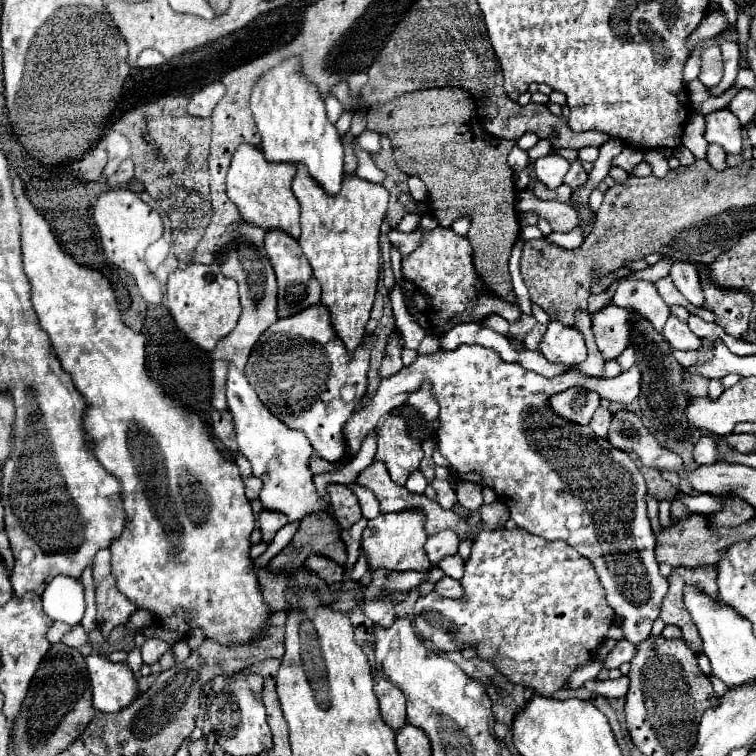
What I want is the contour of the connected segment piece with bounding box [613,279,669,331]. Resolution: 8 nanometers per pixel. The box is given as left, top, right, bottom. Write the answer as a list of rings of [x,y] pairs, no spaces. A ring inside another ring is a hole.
[[[623,279],[615,291],[615,297],[621,297],[621,299],[613,299],[615,305],[625,307],[625,309],[637,309],[643,317],[647,317],[655,325],[657,331],[663,329],[669,317],[669,307],[659,297],[653,283]]]

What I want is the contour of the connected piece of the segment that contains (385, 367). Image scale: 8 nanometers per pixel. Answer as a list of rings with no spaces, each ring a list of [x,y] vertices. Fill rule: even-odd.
[[[393,331],[389,335],[387,345],[385,345],[385,351],[383,351],[383,359],[381,359],[381,367],[379,367],[379,377],[381,379],[391,377],[391,375],[395,375],[395,373],[399,373],[403,369],[401,351],[403,351],[401,333],[399,331]]]

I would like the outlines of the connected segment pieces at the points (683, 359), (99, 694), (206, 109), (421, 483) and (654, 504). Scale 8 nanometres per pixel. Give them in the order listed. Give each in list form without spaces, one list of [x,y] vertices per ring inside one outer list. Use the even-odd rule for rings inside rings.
[[[673,349],[673,355],[675,355],[675,359],[677,359],[683,367],[691,367],[691,365],[698,363],[698,351],[675,351],[675,349]]]
[[[99,653],[85,655],[89,669],[93,707],[105,713],[117,713],[137,695],[137,679],[125,663],[111,663]]]
[[[213,81],[205,85],[201,91],[197,91],[189,101],[189,113],[193,117],[209,117],[215,109],[215,105],[225,95],[225,87],[221,81]]]
[[[417,470],[410,475],[405,487],[407,487],[411,493],[423,493],[425,487],[427,487],[427,481],[425,481],[425,477],[421,471]]]
[[[647,495],[647,505],[649,505],[649,519],[651,519],[651,527],[655,533],[661,531],[659,525],[659,501],[653,495]]]

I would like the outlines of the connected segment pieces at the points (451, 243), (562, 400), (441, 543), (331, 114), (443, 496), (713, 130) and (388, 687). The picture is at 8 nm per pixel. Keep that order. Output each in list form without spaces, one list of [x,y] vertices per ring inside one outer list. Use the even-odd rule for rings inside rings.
[[[435,227],[423,237],[423,243],[403,259],[403,277],[411,279],[419,291],[433,297],[433,315],[427,315],[429,323],[435,327],[439,335],[449,331],[453,325],[463,321],[481,323],[491,313],[505,317],[507,321],[519,319],[521,311],[513,303],[495,297],[487,285],[477,277],[473,263],[469,259],[469,241],[465,237],[457,237],[451,229]],[[471,265],[471,269],[469,269]]]
[[[581,385],[571,387],[565,393],[557,393],[549,399],[557,415],[565,417],[567,421],[581,423],[581,425],[589,425],[595,409],[599,407],[599,401],[601,397],[597,397],[597,393],[591,393]]]
[[[443,529],[441,533],[435,533],[433,537],[427,539],[425,551],[427,551],[427,557],[431,559],[431,563],[437,565],[437,561],[441,557],[457,553],[457,545],[459,545],[457,533],[453,533],[453,529]]]
[[[329,91],[327,99],[325,99],[325,105],[327,105],[327,117],[335,123],[339,119],[339,115],[343,113],[343,103],[339,99],[335,99],[335,95]]]
[[[433,481],[431,483],[431,487],[437,491],[437,503],[443,507],[443,509],[451,509],[453,507],[453,503],[457,501],[457,495],[455,495],[455,491],[451,489],[451,485],[449,485],[449,481]]]
[[[719,109],[707,115],[705,139],[721,145],[727,155],[739,155],[743,151],[743,125],[729,109]]]
[[[375,679],[375,695],[379,699],[379,711],[383,721],[391,729],[401,729],[405,725],[405,695],[387,679]]]

